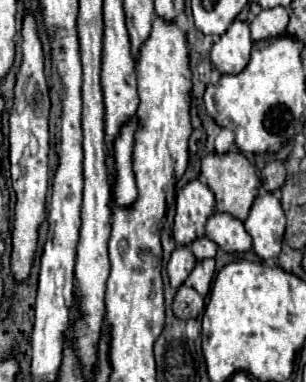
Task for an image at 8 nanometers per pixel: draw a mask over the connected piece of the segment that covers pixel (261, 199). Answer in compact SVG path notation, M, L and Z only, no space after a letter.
M262 192L256 196L250 214L244 220L244 226L252 236L254 252L262 260L270 260L280 254L286 216L280 198L274 192Z

